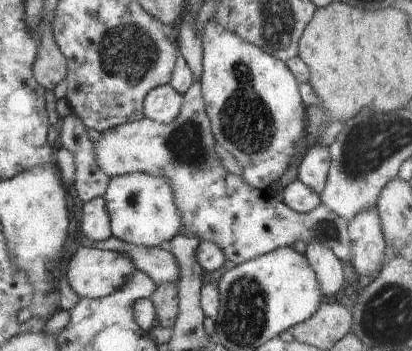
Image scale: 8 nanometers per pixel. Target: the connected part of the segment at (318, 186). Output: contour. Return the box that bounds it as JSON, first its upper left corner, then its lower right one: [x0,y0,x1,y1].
[297,145,330,195]

